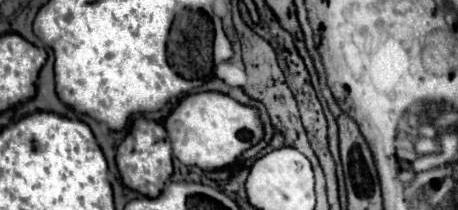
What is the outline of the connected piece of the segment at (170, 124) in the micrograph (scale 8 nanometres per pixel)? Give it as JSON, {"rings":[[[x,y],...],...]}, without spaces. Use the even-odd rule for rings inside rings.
{"rings":[[[198,92],[198,94],[190,94],[186,98],[182,98],[182,102],[170,112],[170,116],[164,120],[164,128],[168,132],[168,138],[172,142],[172,154],[186,166],[198,166],[202,170],[216,170],[222,168],[226,164],[232,164],[246,148],[258,144],[262,140],[262,130],[258,132],[260,136],[256,138],[256,126],[230,126],[232,120],[240,120],[236,116],[254,116],[256,120],[260,120],[258,110],[242,106],[240,102],[236,102],[234,98],[220,94],[220,92]]]}

